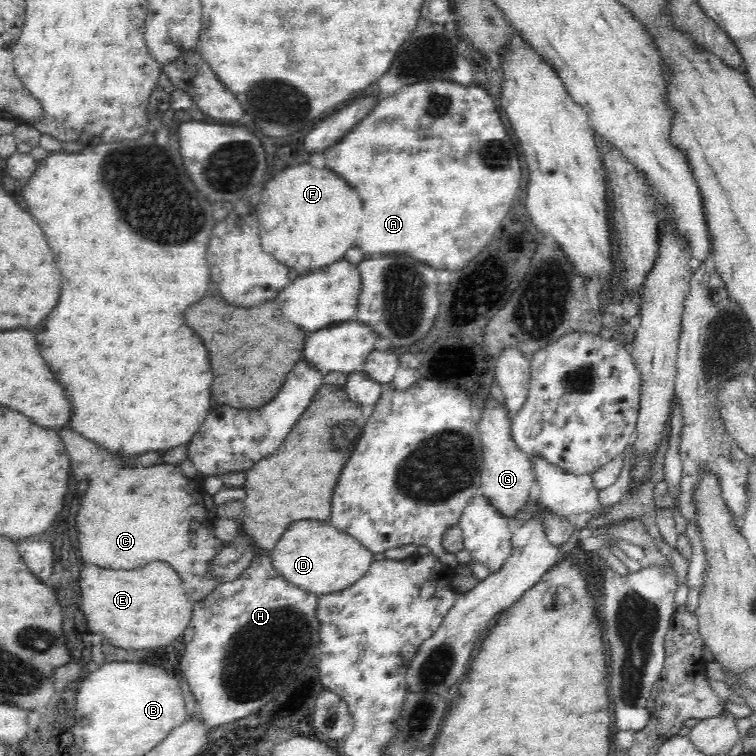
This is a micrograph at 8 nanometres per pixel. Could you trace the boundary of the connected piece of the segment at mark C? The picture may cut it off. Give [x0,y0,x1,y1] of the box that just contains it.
[76,465,223,607]

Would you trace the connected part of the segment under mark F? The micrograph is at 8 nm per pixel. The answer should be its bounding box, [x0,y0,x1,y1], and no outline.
[256,166,362,277]

